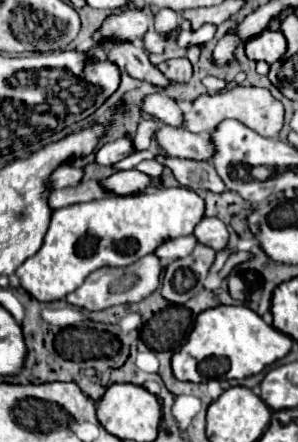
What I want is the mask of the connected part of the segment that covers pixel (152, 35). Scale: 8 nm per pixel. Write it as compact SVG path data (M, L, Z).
M150 27L150 29L146 31L146 35L144 35L144 47L146 47L146 51L148 51L148 53L162 53L168 45L176 43L178 31L180 31L180 29L176 29L172 35L162 35L162 33L158 33L154 27Z

